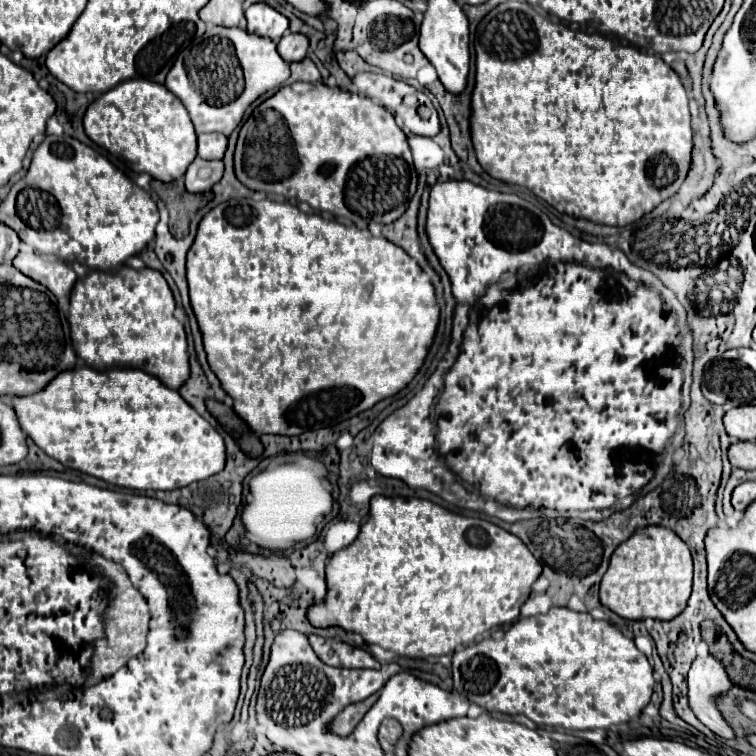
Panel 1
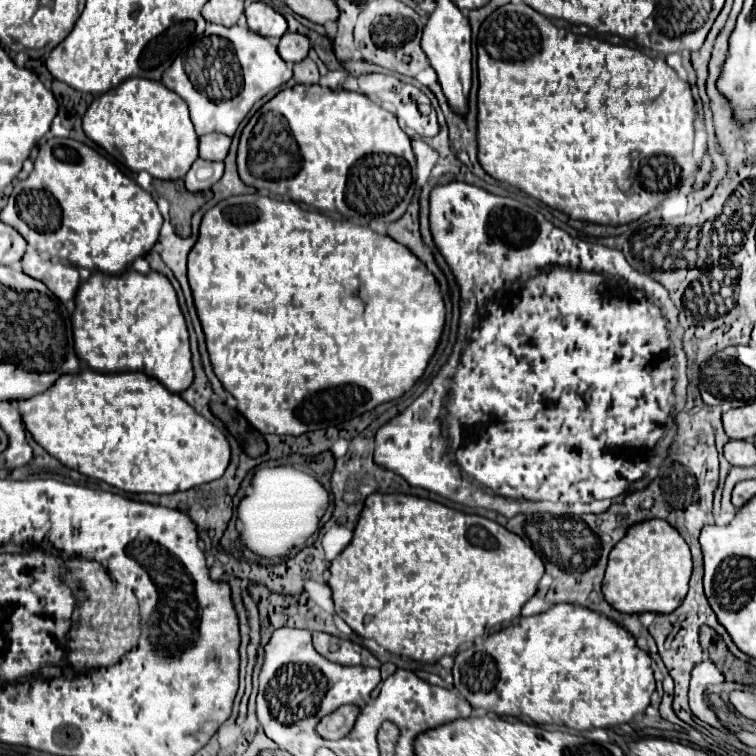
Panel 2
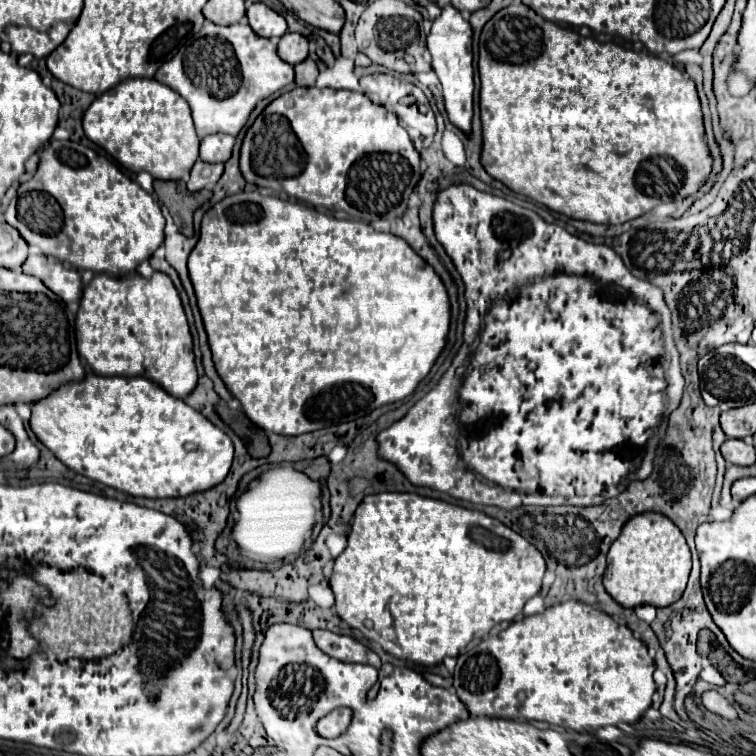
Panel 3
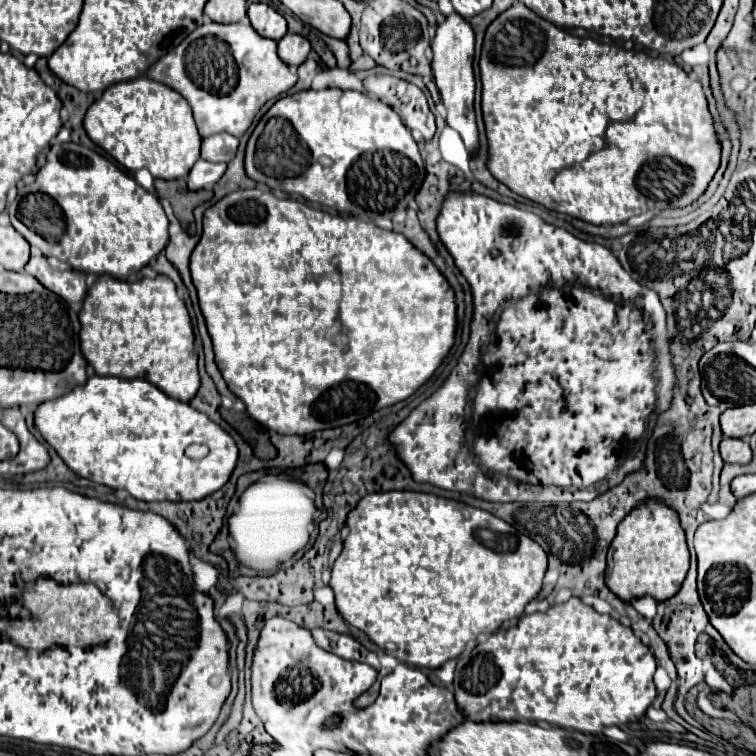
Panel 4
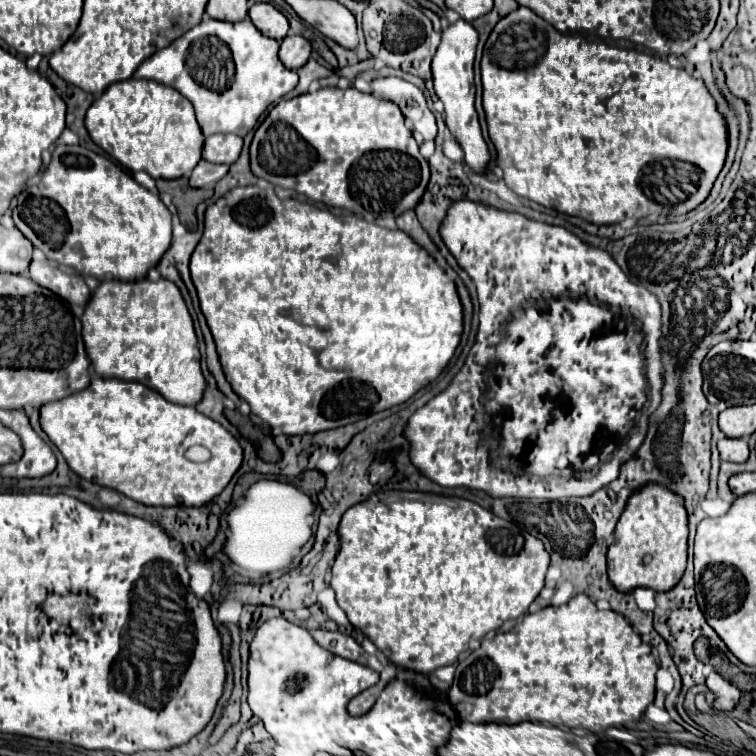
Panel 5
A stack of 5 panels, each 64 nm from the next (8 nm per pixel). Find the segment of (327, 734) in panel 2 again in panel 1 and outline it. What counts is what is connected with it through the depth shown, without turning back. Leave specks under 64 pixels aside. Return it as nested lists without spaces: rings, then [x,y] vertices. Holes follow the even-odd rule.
[[[380,691],[371,695],[368,699],[364,700],[364,702],[360,702],[360,704],[350,704],[350,706],[346,706],[336,718],[332,718],[330,730],[332,730],[334,734],[338,734],[338,736],[350,734],[350,730],[356,728],[356,724],[362,720],[362,716],[364,716],[366,710],[370,708],[370,704],[374,704],[379,696]]]

